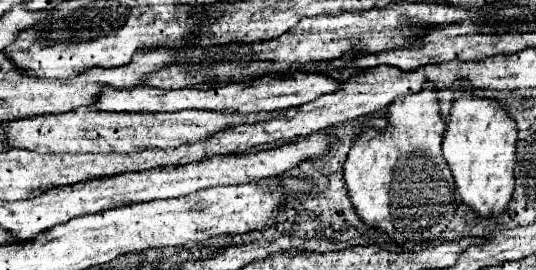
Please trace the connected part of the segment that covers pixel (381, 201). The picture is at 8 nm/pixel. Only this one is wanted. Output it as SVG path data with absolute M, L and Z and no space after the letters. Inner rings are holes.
M426 83L426 87L422 87L420 93L398 97L394 103L390 103L386 111L386 121L388 121L386 131L366 129L352 141L348 159L344 163L344 179L348 195L354 203L358 217L366 225L388 233L398 245L416 247L426 241L434 243L436 239L440 239L456 207L460 205L460 195L454 189L452 171L442 157L442 135L446 123L442 121L438 107L438 91L434 91L434 87Z

